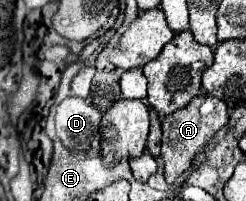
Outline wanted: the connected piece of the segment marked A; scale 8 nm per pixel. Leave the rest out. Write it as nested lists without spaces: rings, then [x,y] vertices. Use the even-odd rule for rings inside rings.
[[[198,93],[186,107],[166,115],[162,121],[162,159],[164,159],[166,183],[174,183],[184,171],[188,171],[194,155],[200,153],[204,145],[226,125],[228,125],[228,109],[224,101],[208,93]]]

